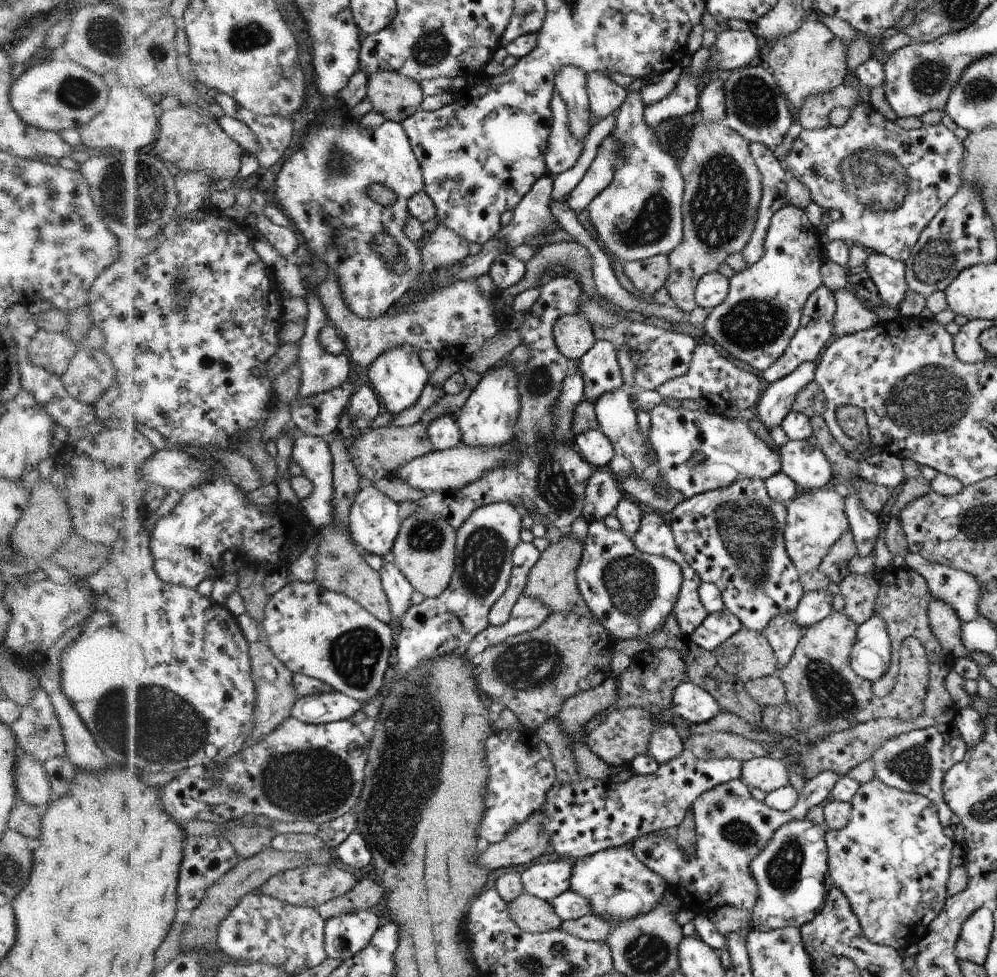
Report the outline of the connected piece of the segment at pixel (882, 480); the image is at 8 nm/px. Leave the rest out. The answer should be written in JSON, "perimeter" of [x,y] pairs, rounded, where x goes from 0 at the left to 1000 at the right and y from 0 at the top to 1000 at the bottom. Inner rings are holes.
{"perimeter":[[[889,461],[861,473],[862,485],[857,491],[871,492],[877,496],[896,499],[903,497],[910,489],[905,480],[904,469]]]}

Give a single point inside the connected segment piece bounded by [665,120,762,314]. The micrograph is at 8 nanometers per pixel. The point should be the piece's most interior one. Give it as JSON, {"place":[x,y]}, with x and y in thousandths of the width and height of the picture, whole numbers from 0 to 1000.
{"place":[724,184]}

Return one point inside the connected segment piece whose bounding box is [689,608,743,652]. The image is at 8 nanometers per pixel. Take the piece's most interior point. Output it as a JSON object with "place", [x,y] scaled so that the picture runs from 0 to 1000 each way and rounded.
{"place":[720,642]}

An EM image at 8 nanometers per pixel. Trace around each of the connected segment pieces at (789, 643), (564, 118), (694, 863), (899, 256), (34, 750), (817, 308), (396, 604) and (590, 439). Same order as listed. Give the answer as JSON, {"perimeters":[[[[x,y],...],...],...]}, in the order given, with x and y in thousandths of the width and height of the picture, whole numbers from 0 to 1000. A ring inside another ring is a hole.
{"perimeters":[[[[796,624],[779,628],[765,645],[764,648],[771,654],[772,661],[779,670],[780,686],[791,680],[808,644],[799,636]]],[[[561,96],[555,100],[555,123],[548,151],[548,170],[550,177],[558,180],[572,174],[584,158],[587,146],[578,141],[571,132],[571,108]]],[[[828,789],[810,797],[799,824],[789,830],[779,830],[767,820],[758,819],[753,814],[754,807],[740,795],[718,803],[695,821],[699,872],[694,877],[687,874],[677,855],[644,855],[635,861],[633,869],[652,890],[667,899],[671,910],[680,917],[684,927],[698,938],[712,938],[718,928],[726,925],[752,933],[762,918],[759,900],[755,898],[754,892],[756,878],[775,860],[784,844],[806,838],[811,827],[822,823],[834,813],[843,795],[840,790]]],[[[853,72],[848,76],[846,86],[853,87],[862,95],[860,107],[853,113],[849,127],[844,130],[830,128],[823,132],[805,131],[793,153],[785,163],[780,164],[784,166],[786,174],[789,173],[794,181],[810,191],[814,206],[825,214],[844,219],[839,227],[832,227],[827,233],[826,240],[830,246],[863,251],[874,258],[908,268],[925,236],[964,190],[968,147],[944,125],[922,132],[908,132],[899,124],[887,120],[873,105],[874,90],[866,87],[859,75]]],[[[41,704],[34,706],[20,735],[11,743],[18,770],[32,773],[42,781],[65,774],[65,757],[51,714]]],[[[823,293],[818,297],[807,309],[806,321],[803,325],[803,334],[799,338],[797,344],[791,350],[790,356],[770,378],[766,380],[764,385],[771,392],[778,391],[782,387],[790,385],[795,379],[798,379],[805,371],[819,371],[822,364],[822,358],[828,355],[837,346],[837,322],[839,317],[838,303],[829,293]]],[[[386,569],[386,578],[379,585],[382,588],[382,596],[389,609],[395,635],[403,635],[406,626],[414,619],[412,612],[416,602],[390,569]]],[[[601,438],[578,444],[576,454],[596,480],[610,477],[617,467],[615,453]]]]}

